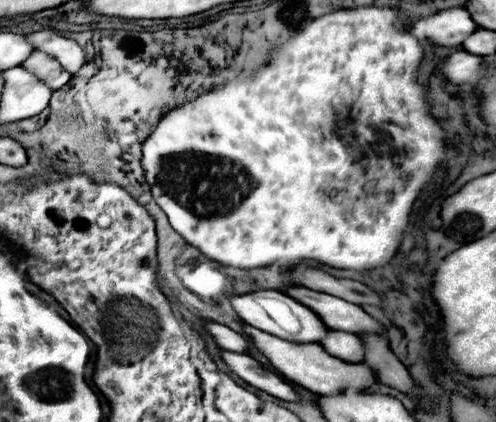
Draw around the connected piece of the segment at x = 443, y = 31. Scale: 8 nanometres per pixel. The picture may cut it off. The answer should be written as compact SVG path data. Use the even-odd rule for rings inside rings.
M449 8L429 16L423 16L413 24L413 32L419 38L429 40L435 46L453 48L459 46L477 26L465 8Z

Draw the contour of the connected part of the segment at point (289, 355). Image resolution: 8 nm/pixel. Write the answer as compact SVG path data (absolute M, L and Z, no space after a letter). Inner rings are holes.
M247 324L243 328L243 334L275 366L275 370L281 376L285 376L289 382L293 382L297 386L303 386L309 392L315 392L319 396L329 396L329 394L335 394L335 392L341 392L341 390L347 390L347 388L365 390L365 388L371 388L373 382L377 382L375 380L375 374L365 364L349 364L349 362L343 362L343 360L339 360L339 358L323 352L323 348L319 344L287 342L283 338L271 336L271 334L261 332L261 330L257 330L253 326L247 326Z

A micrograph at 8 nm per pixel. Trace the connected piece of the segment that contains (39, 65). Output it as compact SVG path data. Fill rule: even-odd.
M31 52L31 56L23 62L23 68L35 74L53 90L61 88L71 78L69 72L63 72L63 68L59 68L57 60L51 60L51 56L43 56L43 52Z

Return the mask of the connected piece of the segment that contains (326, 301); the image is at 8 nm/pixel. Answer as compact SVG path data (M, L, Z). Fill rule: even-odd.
M303 286L281 288L281 292L291 296L293 300L297 300L299 304L307 306L311 312L315 312L327 328L345 330L345 332L353 332L353 334L375 332L375 334L387 336L387 330L377 320L373 320L361 306L355 306L351 302L345 302L345 300L329 296L329 294L313 292Z

